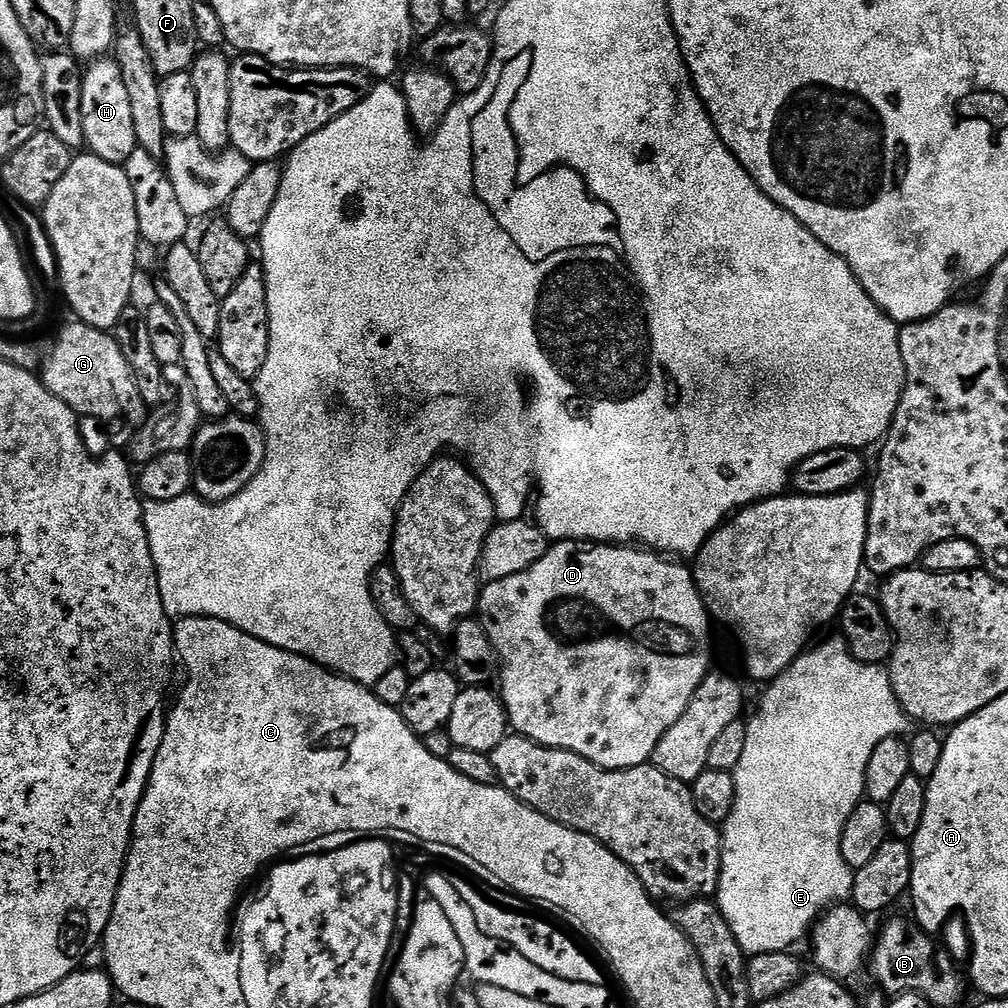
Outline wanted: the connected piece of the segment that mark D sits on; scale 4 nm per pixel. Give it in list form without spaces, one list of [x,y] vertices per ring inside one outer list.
[[[562,540],[553,543],[547,554],[538,558],[534,566],[522,570],[522,574],[502,578],[493,584],[484,584],[480,593],[478,619],[483,622],[484,632],[491,638],[502,665],[498,672],[498,692],[504,701],[504,709],[508,712],[509,725],[527,740],[544,744],[548,748],[570,750],[600,768],[633,768],[649,763],[654,754],[654,746],[658,746],[662,734],[666,734],[666,730],[670,730],[670,726],[674,726],[674,722],[682,718],[694,694],[699,690],[700,683],[713,667],[714,624],[703,598],[700,597],[693,569],[684,564],[687,563],[665,558],[655,550],[645,550],[640,546]]]

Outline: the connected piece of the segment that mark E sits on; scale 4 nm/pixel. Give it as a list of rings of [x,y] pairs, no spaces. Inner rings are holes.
[[[842,638],[828,641],[824,648],[826,656],[814,651],[814,648],[801,653],[798,666],[787,668],[781,676],[767,685],[768,693],[760,704],[760,713],[753,720],[747,721],[746,750],[742,750],[742,762],[738,762],[736,771],[736,797],[730,814],[722,825],[720,838],[720,886],[718,889],[718,903],[726,922],[730,922],[730,930],[734,930],[734,938],[742,946],[742,950],[749,957],[767,952],[787,952],[800,939],[811,933],[812,925],[828,911],[829,908],[851,901],[854,869],[848,865],[846,858],[842,858],[842,830],[854,814],[856,804],[848,804],[848,788],[863,789],[866,762],[870,746],[882,742],[891,736],[903,737],[909,731],[910,724],[905,719],[905,712],[900,705],[900,697],[892,689],[892,677],[881,665],[863,664],[848,651],[847,644]]]

